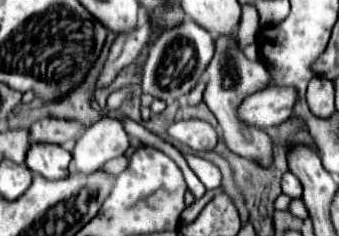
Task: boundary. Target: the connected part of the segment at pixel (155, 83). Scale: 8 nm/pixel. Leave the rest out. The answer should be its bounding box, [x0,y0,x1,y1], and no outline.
[143,21,213,103]

